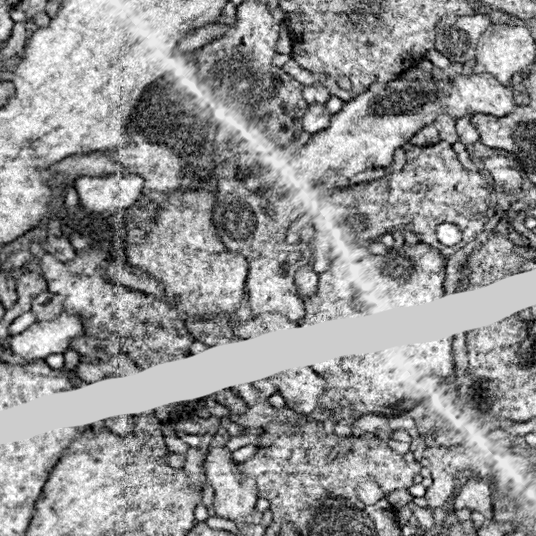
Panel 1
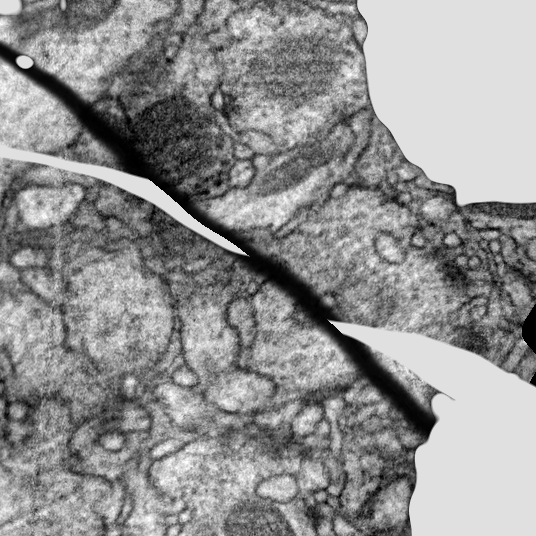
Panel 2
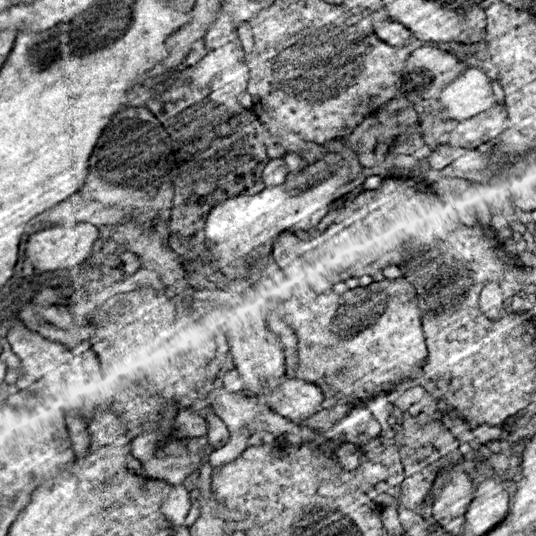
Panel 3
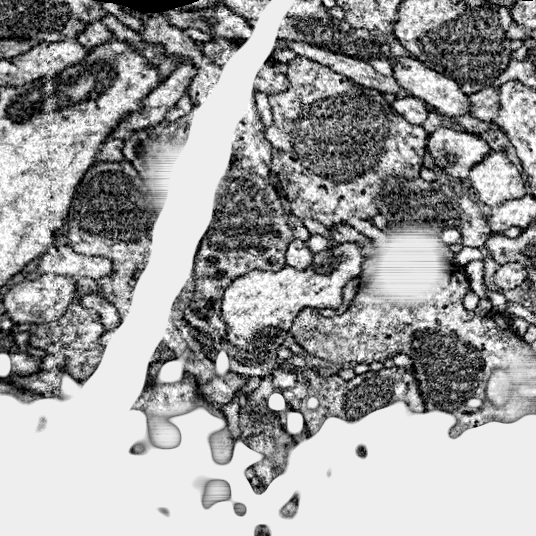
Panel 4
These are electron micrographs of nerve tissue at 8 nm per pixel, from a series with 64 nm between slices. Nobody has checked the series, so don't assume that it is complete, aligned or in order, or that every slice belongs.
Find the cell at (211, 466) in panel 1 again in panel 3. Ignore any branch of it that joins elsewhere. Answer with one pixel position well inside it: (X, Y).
(207, 535)

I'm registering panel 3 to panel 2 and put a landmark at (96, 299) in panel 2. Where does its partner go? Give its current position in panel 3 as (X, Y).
(123, 327)

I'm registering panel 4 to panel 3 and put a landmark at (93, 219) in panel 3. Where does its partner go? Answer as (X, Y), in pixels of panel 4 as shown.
(71, 271)

